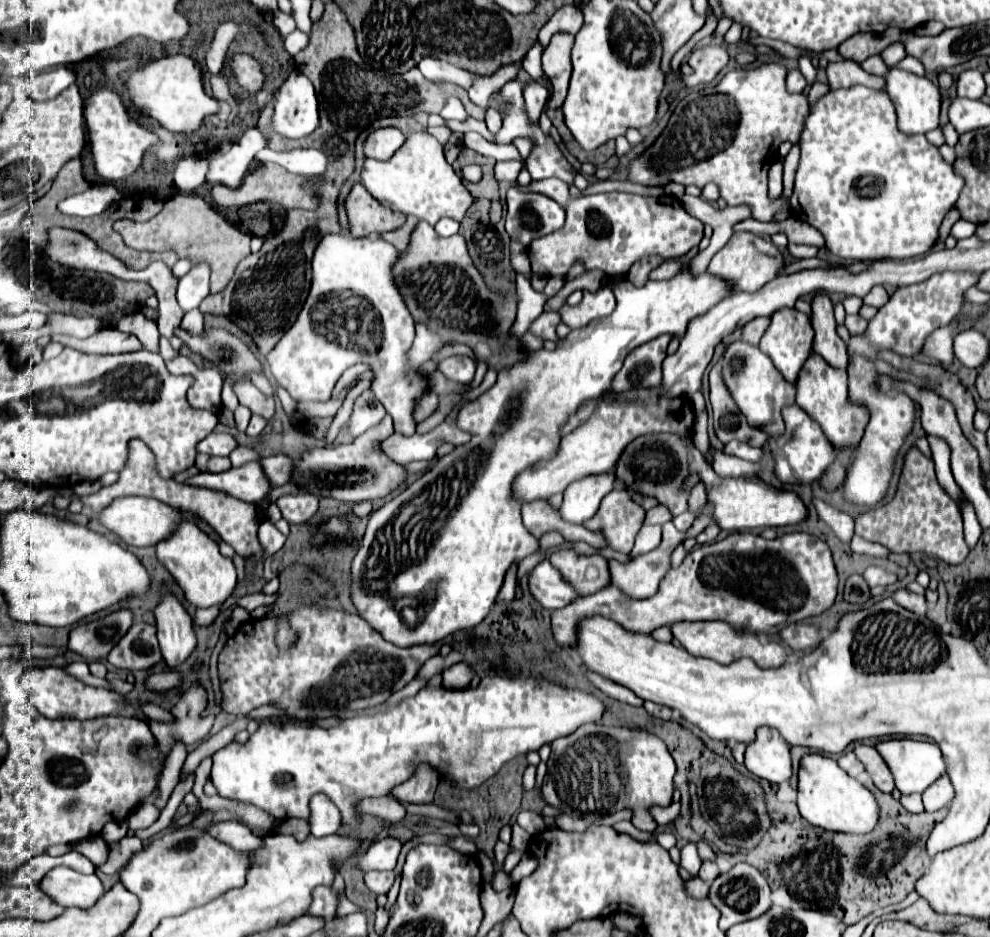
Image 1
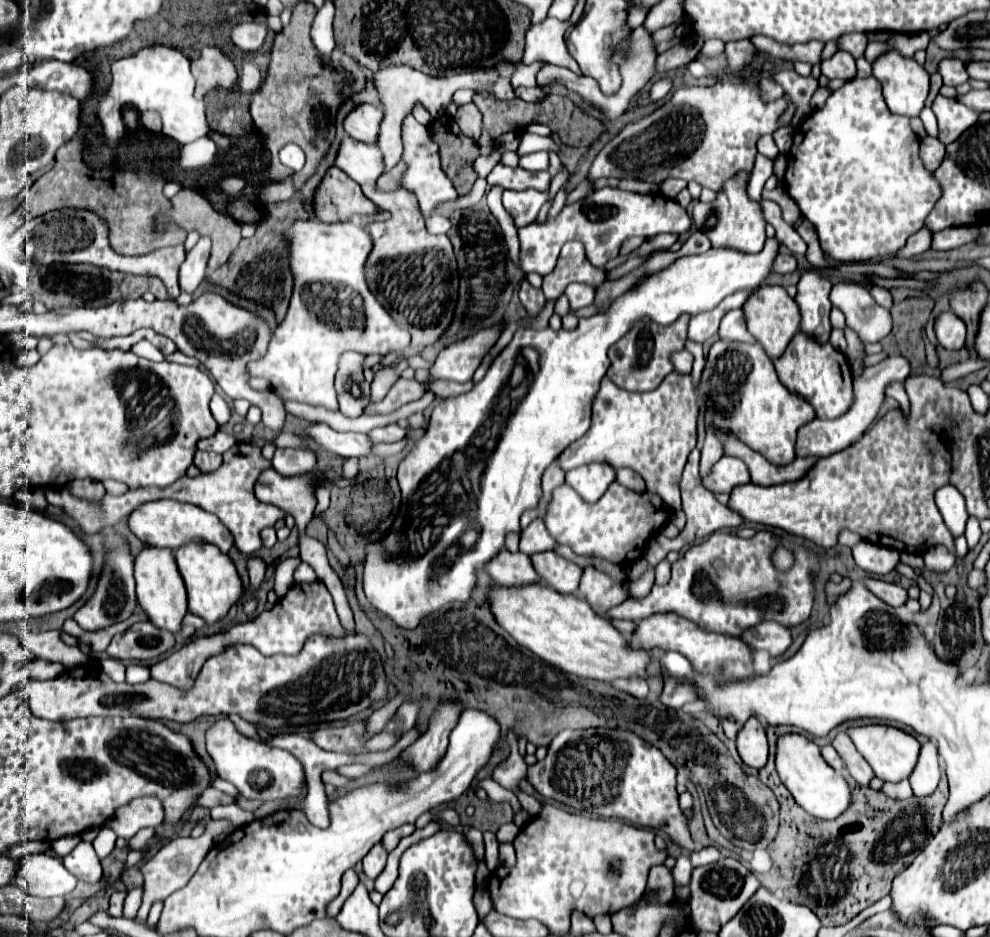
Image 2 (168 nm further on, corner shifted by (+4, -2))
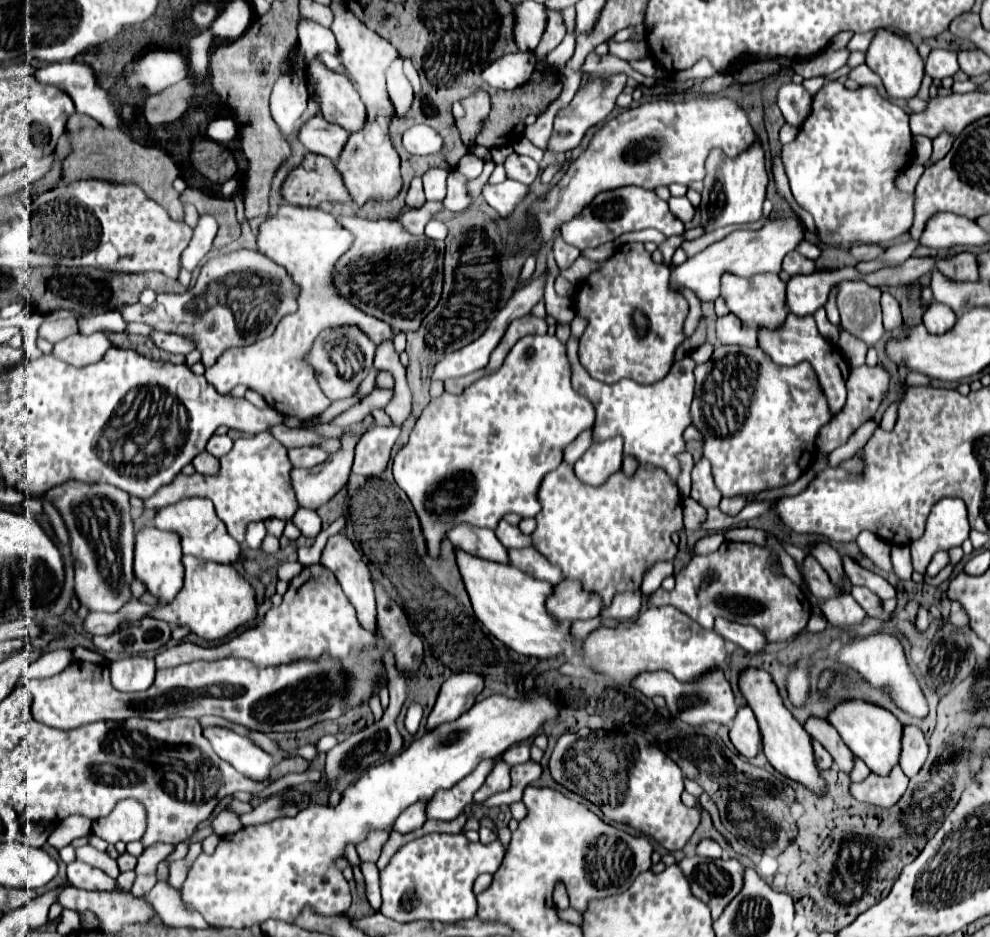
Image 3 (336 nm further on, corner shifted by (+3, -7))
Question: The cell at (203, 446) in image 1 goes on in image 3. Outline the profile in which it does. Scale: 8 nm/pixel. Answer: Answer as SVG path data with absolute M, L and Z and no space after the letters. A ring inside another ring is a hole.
M212 435L210 441L208 441L208 445L206 445L206 451L210 455L218 457L218 459L222 455L226 455L230 449L232 449L232 439L228 435Z

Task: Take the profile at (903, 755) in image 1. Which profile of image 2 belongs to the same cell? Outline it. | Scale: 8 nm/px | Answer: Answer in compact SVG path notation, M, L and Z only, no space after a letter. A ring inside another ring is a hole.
M883 724L851 726L851 728L847 728L847 734L853 740L855 748L861 752L861 756L869 762L875 776L879 776L881 780L887 780L887 782L899 782L903 778L909 778L911 770L915 768L915 762L919 756L919 746L921 746L911 734L907 734L895 726L883 726Z

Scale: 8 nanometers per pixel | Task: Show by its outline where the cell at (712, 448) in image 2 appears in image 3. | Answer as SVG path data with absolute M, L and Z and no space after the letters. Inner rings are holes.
M704 457L696 461L692 467L692 495L690 497L698 501L702 507L716 507L722 499L712 479L712 465Z

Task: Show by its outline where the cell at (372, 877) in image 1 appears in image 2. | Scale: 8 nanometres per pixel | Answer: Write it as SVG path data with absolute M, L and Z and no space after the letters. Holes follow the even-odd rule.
M379 842L379 844L375 844L365 856L363 856L363 872L371 878L371 880L375 880L379 874L381 874L381 870L385 868L385 860L387 860L387 850L385 850L385 846Z

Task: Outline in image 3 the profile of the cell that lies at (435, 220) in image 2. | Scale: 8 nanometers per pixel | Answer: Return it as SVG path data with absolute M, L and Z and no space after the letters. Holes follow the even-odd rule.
M430 221L430 223L426 225L424 235L430 237L430 239L446 239L448 229L446 229L446 225L444 225L442 221Z

